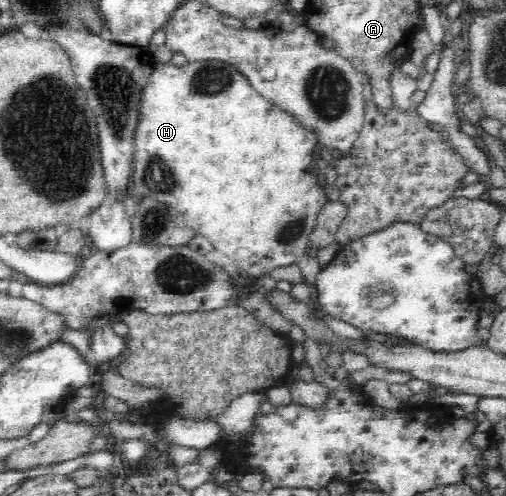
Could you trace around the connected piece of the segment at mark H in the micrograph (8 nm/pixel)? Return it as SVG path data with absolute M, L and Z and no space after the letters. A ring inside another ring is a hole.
M153 60L152 64L152 71L149 73L147 82L144 82L144 85L141 87L141 96L137 115L138 127L136 127L136 133L134 133L135 150L132 158L130 192L134 196L140 195L140 197L152 197L157 201L164 202L168 204L168 206L171 206L175 211L178 211L178 213L180 213L180 215L184 217L184 221L186 222L188 228L192 228L195 234L204 236L206 239L208 239L208 241L212 243L212 247L214 247L214 250L216 249L218 253L222 253L222 255L226 255L226 257L230 257L230 259L233 259L232 263L234 263L236 267L239 267L239 270L244 270L250 275L255 275L256 277L258 277L259 275L264 276L266 275L266 273L270 273L272 270L275 270L280 266L296 264L298 263L298 261L300 261L300 259L302 259L302 261L310 259L310 257L306 257L306 254L308 254L308 252L305 250L306 245L308 245L308 237L310 237L310 233L312 233L312 230L316 225L320 209L322 209L322 207L324 207L324 205L326 205L326 203L329 201L327 199L328 187L322 183L323 181L319 178L319 176L316 175L316 177L312 179L312 151L314 151L316 145L318 145L317 135L310 131L306 131L306 129L304 129L300 124L295 122L293 115L290 115L290 113L288 112L284 113L284 111L280 111L280 107L276 107L276 105L274 105L271 100L262 99L262 97L260 97L260 94L256 91L256 88L254 88L254 86L252 86L252 84L248 81L248 78L246 78L244 74L241 74L233 65L230 65L228 62L223 62L220 60L196 60L193 62L187 61L183 65L180 65L178 67L178 65L172 64L172 61L169 63L158 63Z

